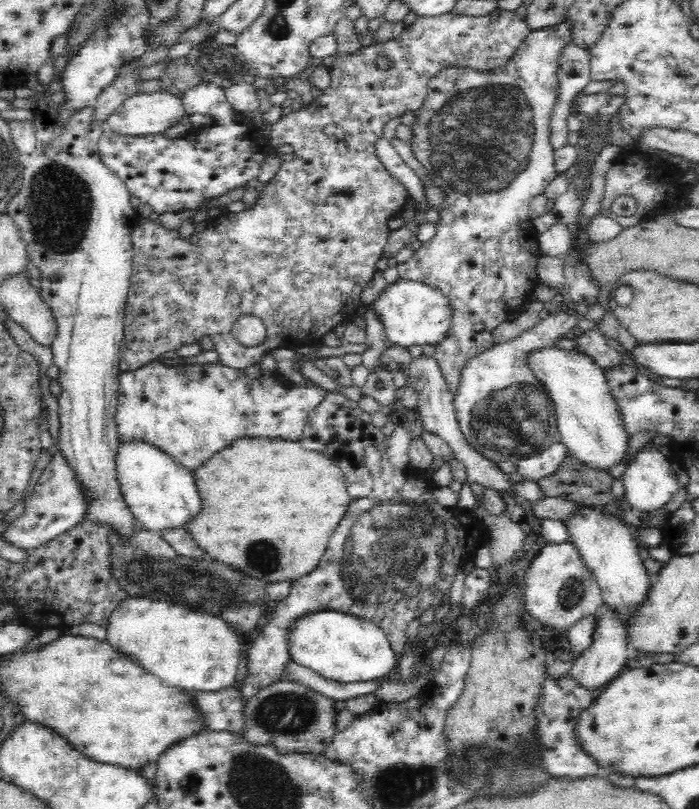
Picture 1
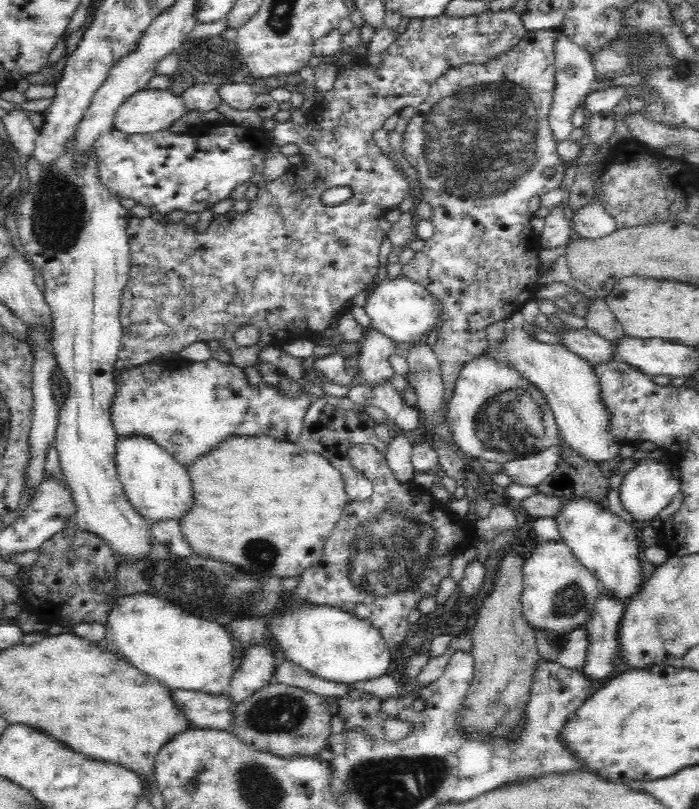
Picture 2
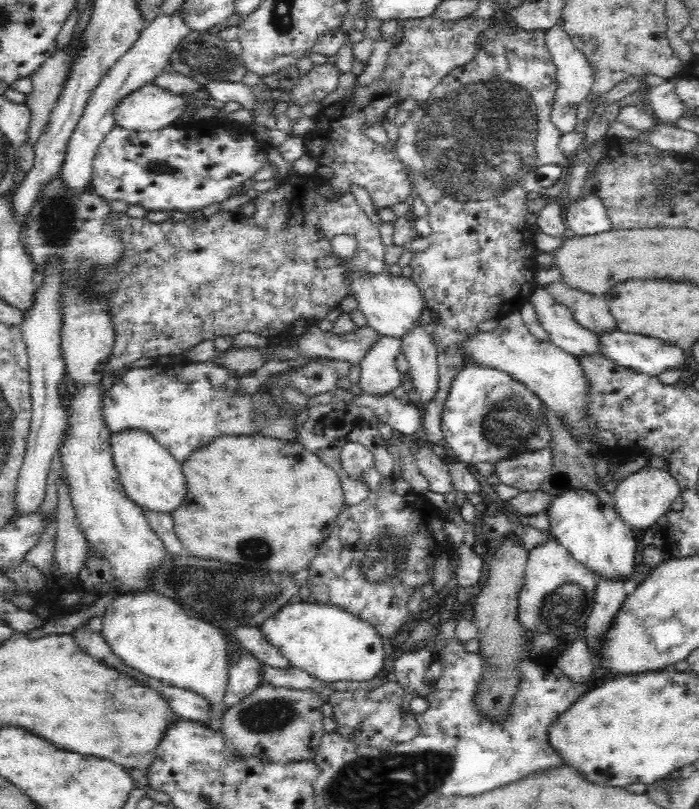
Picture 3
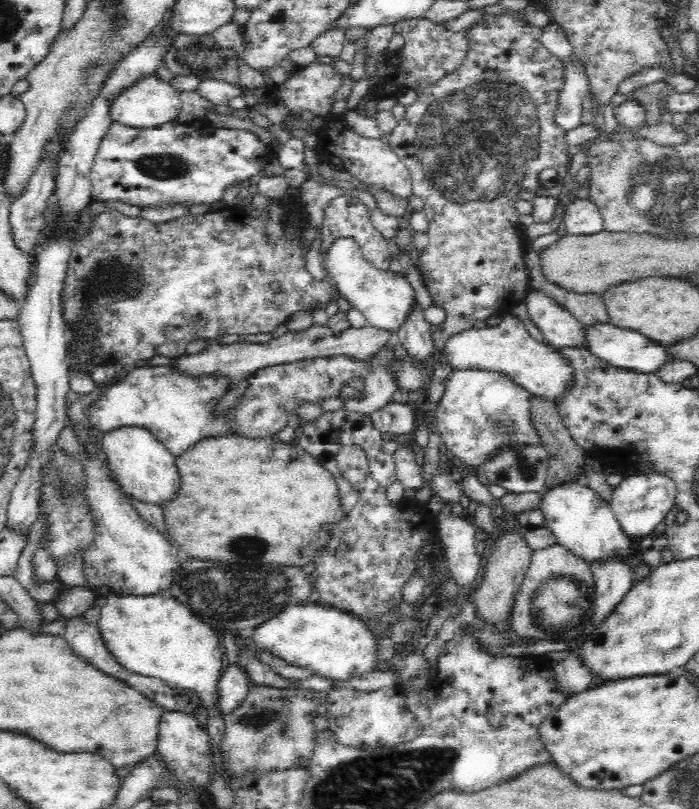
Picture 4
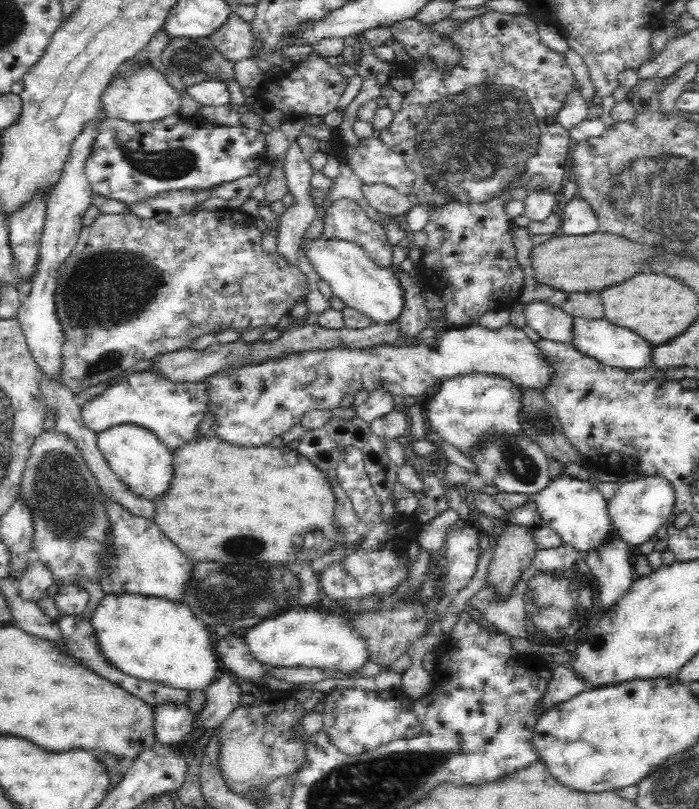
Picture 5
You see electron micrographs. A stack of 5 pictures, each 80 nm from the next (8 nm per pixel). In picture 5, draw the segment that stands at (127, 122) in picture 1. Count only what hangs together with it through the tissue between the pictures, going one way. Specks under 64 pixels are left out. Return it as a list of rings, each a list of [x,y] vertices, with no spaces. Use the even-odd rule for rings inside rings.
[[[134,66],[120,76],[115,75],[100,100],[104,116],[124,120],[134,125],[140,122],[158,122],[168,116],[179,115],[180,103],[178,90],[152,66],[138,66],[138,68]]]

